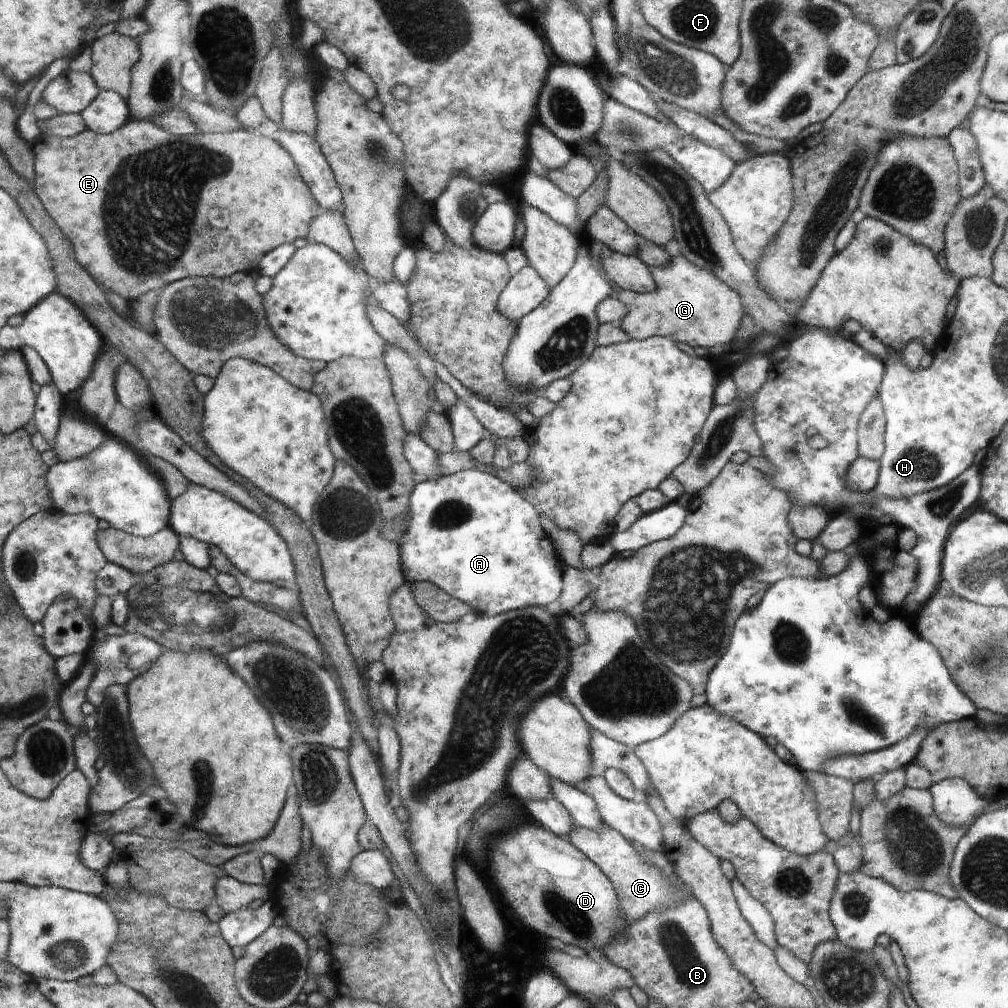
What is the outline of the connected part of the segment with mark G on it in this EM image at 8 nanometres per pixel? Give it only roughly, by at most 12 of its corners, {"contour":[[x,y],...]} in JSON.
{"contour":[[682,255],[655,289],[614,287],[630,339],[729,350],[741,295]]}

